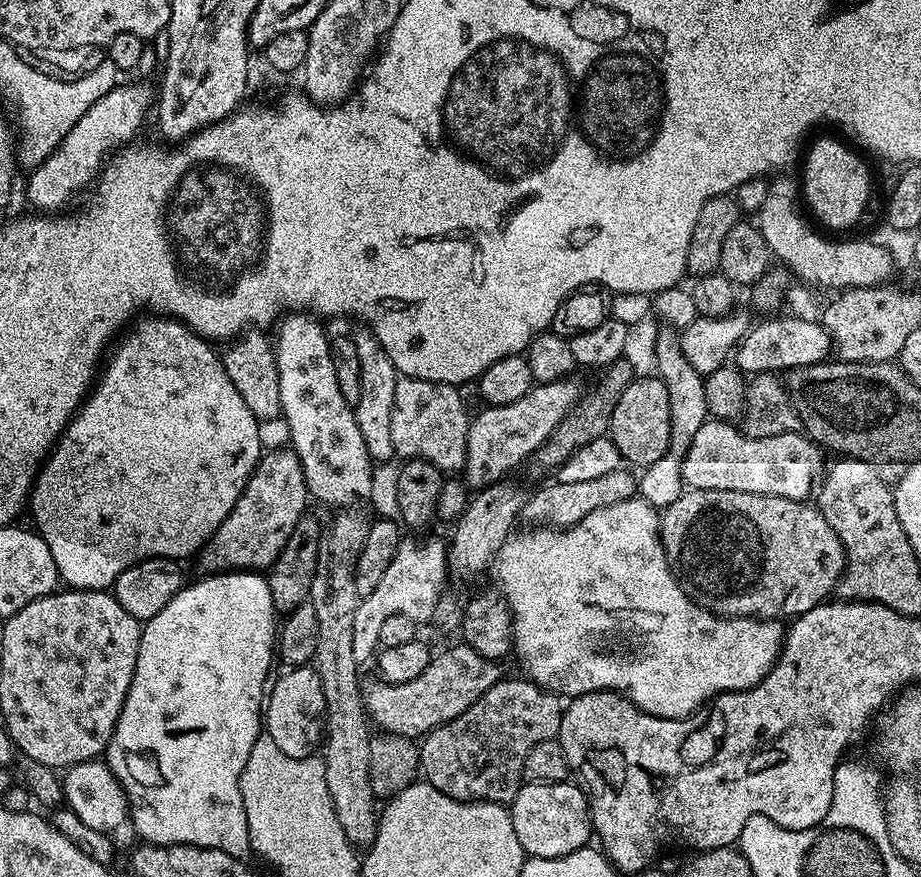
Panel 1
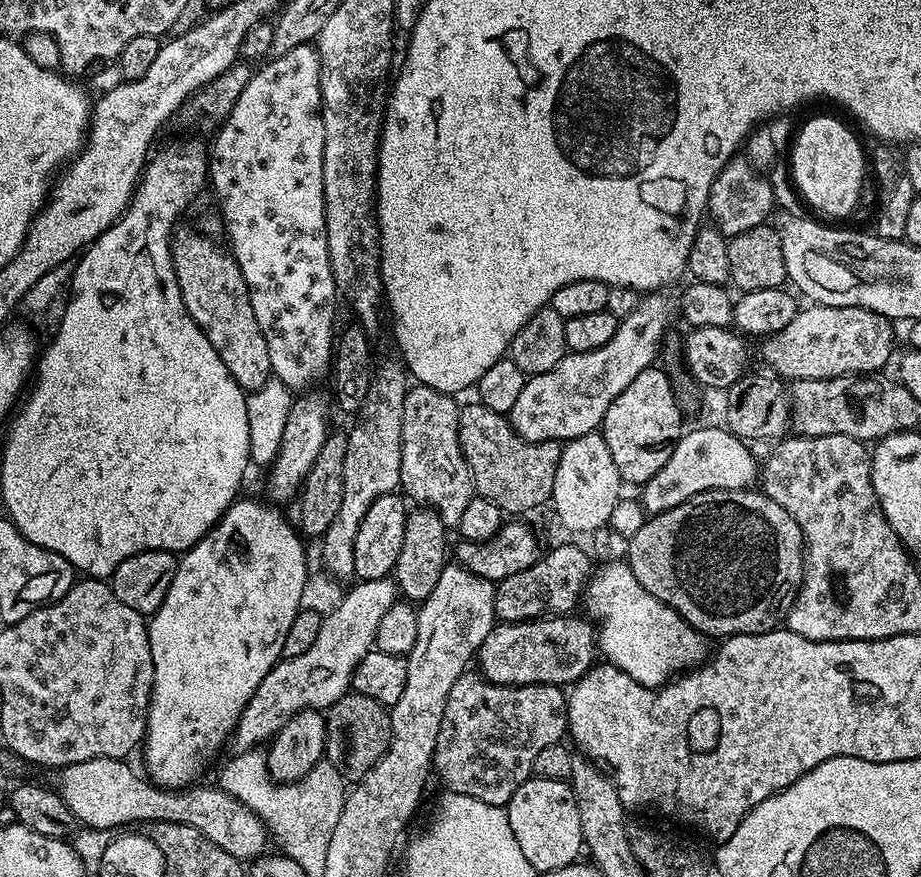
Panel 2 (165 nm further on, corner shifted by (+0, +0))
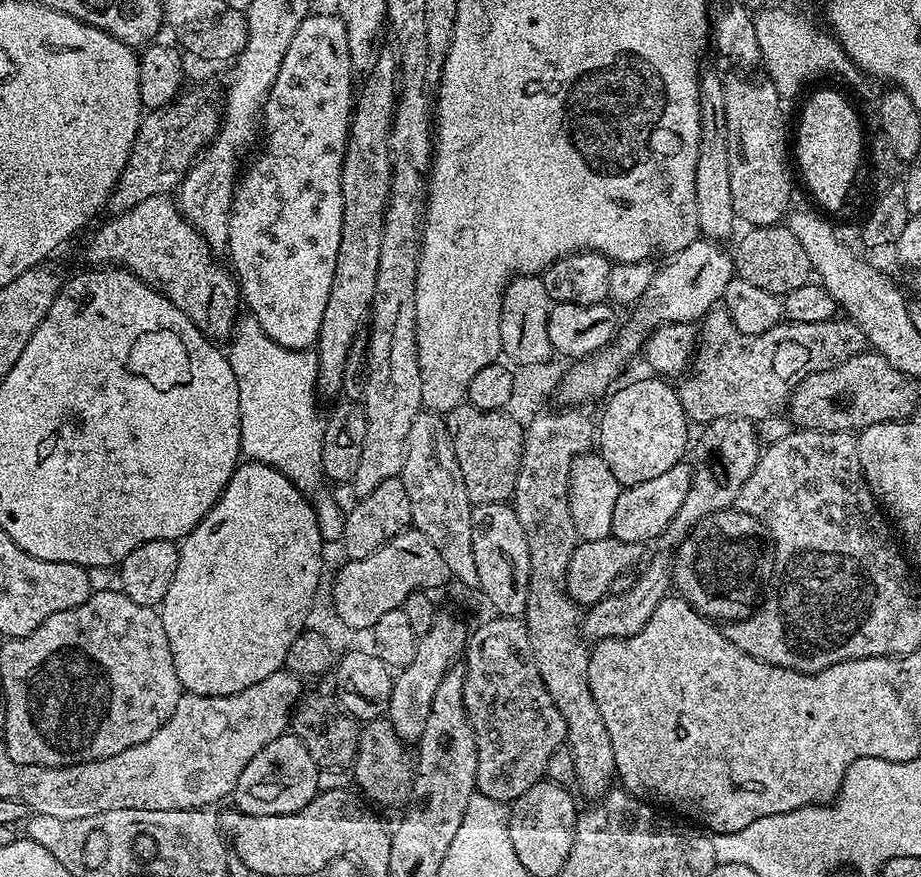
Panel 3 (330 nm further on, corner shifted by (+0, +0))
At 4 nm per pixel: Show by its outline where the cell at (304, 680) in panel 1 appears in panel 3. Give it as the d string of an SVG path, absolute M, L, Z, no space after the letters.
M287 732L264 746L246 764L242 774L238 776L232 795L235 807L251 816L266 817L267 814L296 813L308 805L320 791L320 773L301 740L293 733Z

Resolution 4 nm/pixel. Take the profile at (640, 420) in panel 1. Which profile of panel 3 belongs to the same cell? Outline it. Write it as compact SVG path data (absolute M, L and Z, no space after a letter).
M648 374L645 380L636 380L633 384L626 385L625 388L617 387L603 401L603 404L605 403L604 413L601 414L600 420L598 416L598 451L603 456L606 466L610 466L614 478L618 478L620 485L625 488L634 486L638 482L647 482L649 478L658 478L658 474L670 470L670 466L681 463L685 459L684 451L687 448L689 451L690 421L684 412L679 391L673 385L671 388L668 384L671 383L667 379Z

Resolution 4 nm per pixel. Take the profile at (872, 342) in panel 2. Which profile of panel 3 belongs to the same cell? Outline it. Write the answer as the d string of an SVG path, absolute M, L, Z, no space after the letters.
M713 310L698 328L698 347L691 371L679 381L678 391L689 421L703 426L718 418L742 418L761 422L768 412L785 407L790 393L801 379L830 370L865 351L862 330L847 318L826 322L775 324L757 336L742 334L723 310Z

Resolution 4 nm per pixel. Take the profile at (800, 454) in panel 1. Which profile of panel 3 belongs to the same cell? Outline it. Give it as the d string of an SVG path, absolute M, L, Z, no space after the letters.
M684 462L675 464L670 470L658 474L658 478L649 478L647 482L638 482L629 488L621 487L618 503L614 506L611 539L641 546L647 545L647 540L659 541L662 530L670 526L692 485L692 468L686 465Z

